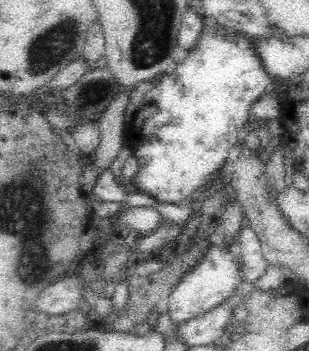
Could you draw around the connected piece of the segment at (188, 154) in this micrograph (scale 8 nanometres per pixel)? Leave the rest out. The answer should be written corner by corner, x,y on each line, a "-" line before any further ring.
209,19
203,24
202,32
200,32
200,38
196,40
196,44
188,50
188,56
182,64
173,65
173,67
166,71
164,76
160,78
160,81
153,88
148,91
141,104
140,110
137,110
130,122
130,128
127,130
127,138
129,147
134,155
134,158
138,161
138,172
132,179
137,188
143,190
145,194
153,196
157,202
168,202
168,204
184,205
190,202
192,194
196,192
202,192
206,188
209,188
212,182
217,176
220,176
220,170
230,154
230,150
236,146
238,142
238,136
240,136
240,130
244,128
246,120
248,120
248,110
252,110
251,106
256,102
263,94
269,91
268,86
272,86
272,77
264,70
264,66
260,63
260,57
256,55
256,50
253,48
253,42
250,37
235,32
233,29
224,28
210,21

